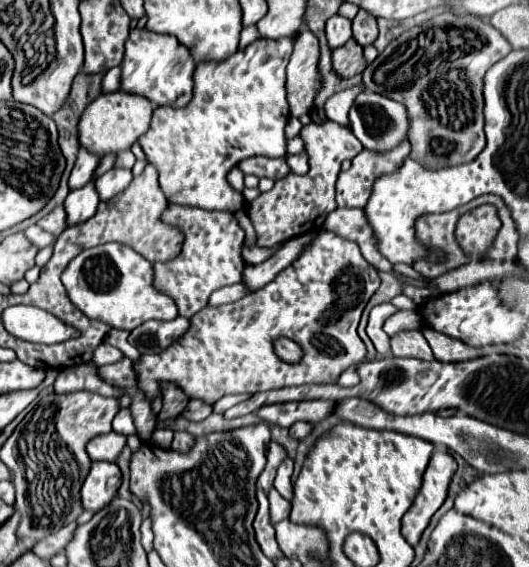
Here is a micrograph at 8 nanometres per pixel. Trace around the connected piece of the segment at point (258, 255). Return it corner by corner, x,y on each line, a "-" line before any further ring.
278,243
276,247
272,247
272,249
264,249
264,247
252,247
252,249
242,249
242,257
244,257
244,261
246,263
250,263
250,265
256,265
256,263
262,263
262,261
266,261
272,253
276,253
278,249
280,249
280,245
284,245
284,243

